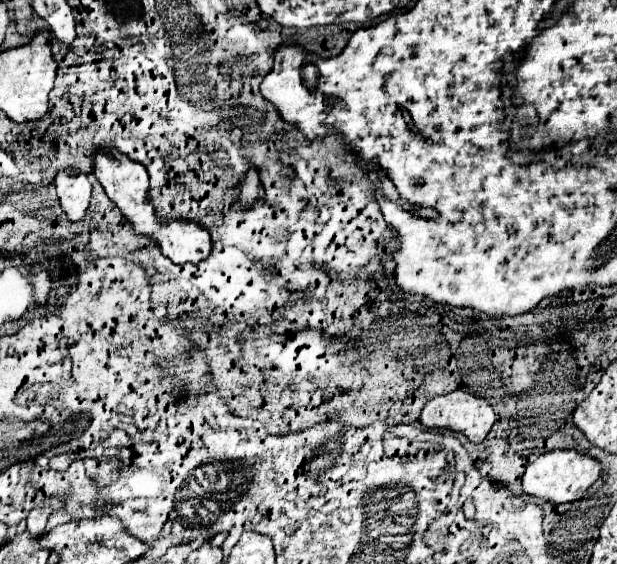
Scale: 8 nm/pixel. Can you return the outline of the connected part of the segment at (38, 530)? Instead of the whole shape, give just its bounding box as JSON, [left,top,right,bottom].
[26,500,62,536]

